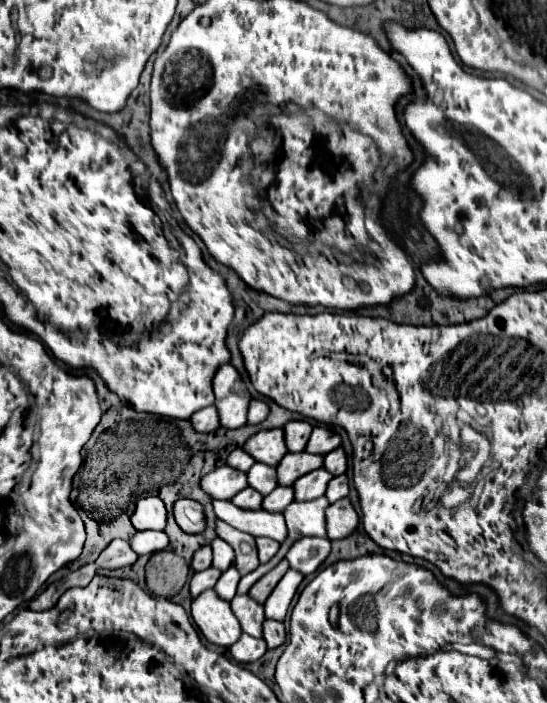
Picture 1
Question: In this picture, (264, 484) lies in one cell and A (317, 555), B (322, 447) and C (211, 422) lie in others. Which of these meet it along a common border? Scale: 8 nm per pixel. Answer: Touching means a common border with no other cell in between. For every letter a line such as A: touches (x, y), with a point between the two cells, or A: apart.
A: apart
B: apart
C: apart

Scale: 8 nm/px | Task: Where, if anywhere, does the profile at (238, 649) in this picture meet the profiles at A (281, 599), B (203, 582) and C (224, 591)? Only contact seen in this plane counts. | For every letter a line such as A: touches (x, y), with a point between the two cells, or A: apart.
A: apart
B: apart
C: apart

